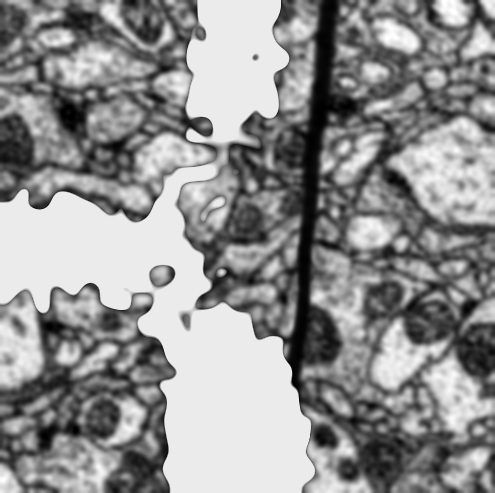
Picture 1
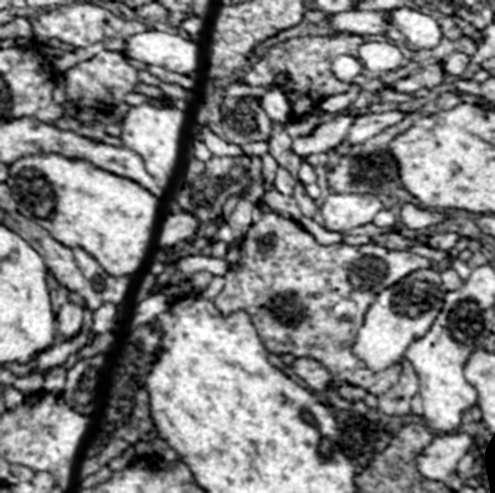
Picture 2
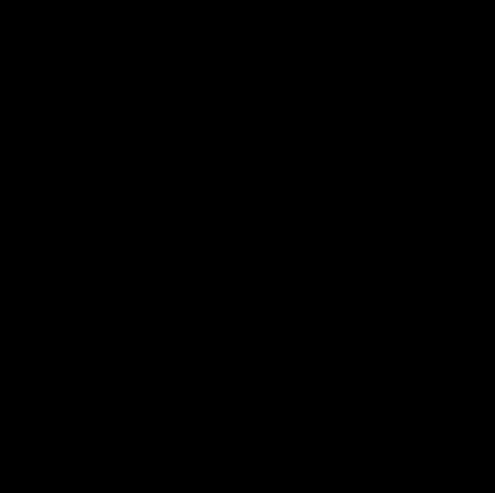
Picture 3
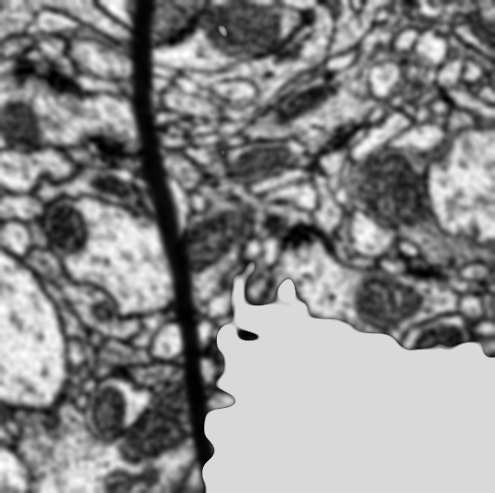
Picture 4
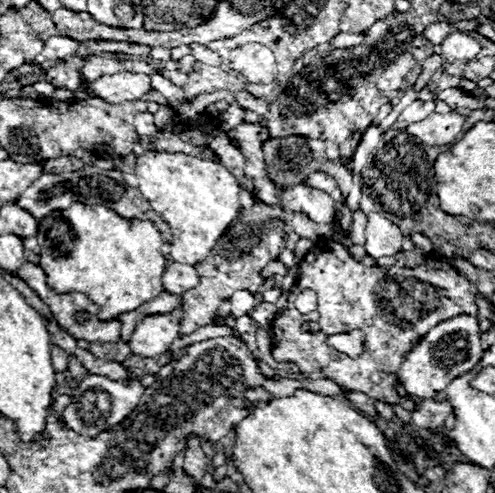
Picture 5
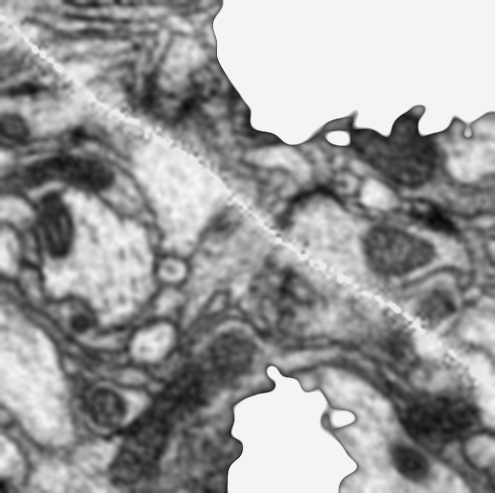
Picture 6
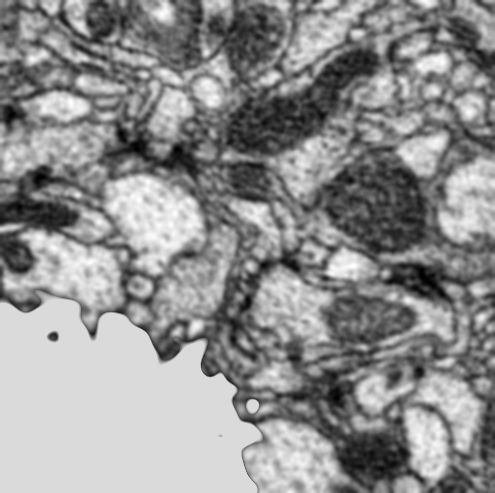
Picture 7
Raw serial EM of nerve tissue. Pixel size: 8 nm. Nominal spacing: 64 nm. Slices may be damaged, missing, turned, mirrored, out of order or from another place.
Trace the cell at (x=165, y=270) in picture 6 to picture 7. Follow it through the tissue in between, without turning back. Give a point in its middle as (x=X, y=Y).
(x=140, y=286)

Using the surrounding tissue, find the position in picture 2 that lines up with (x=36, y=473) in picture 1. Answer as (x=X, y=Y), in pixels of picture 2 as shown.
(x=10, y=443)

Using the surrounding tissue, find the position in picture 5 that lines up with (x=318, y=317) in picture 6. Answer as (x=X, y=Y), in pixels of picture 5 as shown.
(x=305, y=355)

